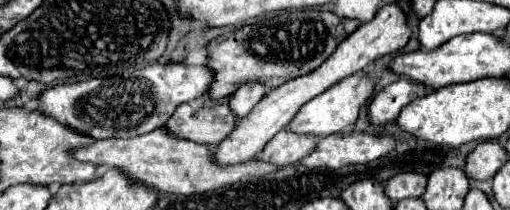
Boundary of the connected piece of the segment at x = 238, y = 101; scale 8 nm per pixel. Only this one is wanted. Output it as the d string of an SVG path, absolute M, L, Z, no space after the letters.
M245 83L235 91L235 95L231 95L229 107L237 117L247 117L263 95L265 95L265 87L261 83Z

